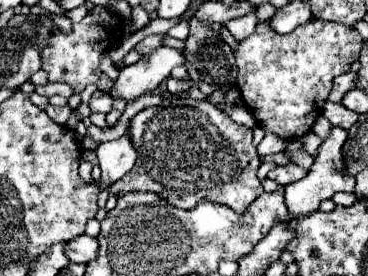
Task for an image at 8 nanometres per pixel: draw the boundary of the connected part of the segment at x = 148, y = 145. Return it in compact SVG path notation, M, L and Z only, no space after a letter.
M165 99L157 107L147 107L129 121L129 137L137 151L135 167L109 189L109 195L121 197L131 191L153 191L179 209L191 209L199 201L213 201L243 213L261 193L263 185L257 177L261 157L253 145L253 131L243 127L215 105L195 99Z

